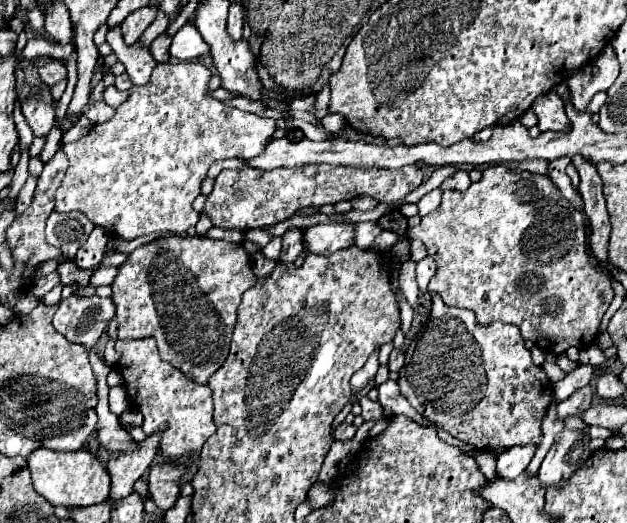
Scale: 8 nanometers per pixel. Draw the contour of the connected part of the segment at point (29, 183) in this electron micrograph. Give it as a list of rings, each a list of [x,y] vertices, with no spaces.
[[[30,176],[24,184],[24,188],[20,190],[18,194],[18,200],[16,200],[16,214],[22,214],[30,202],[32,202],[32,196],[34,196],[34,190],[36,190],[36,182],[38,182],[38,176]]]

